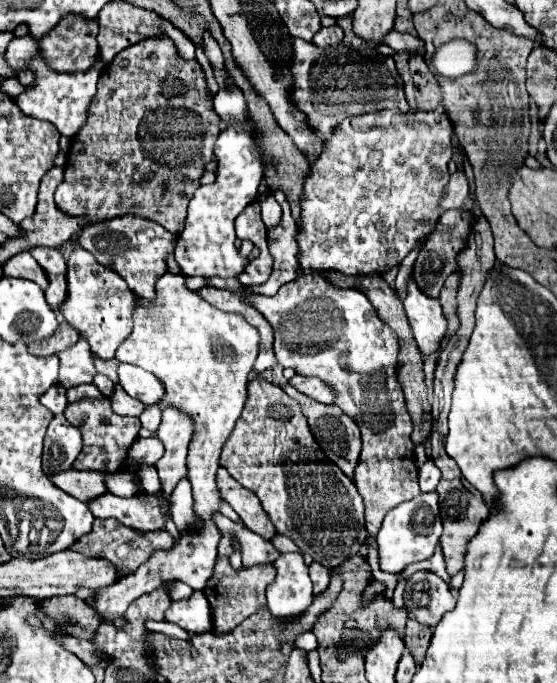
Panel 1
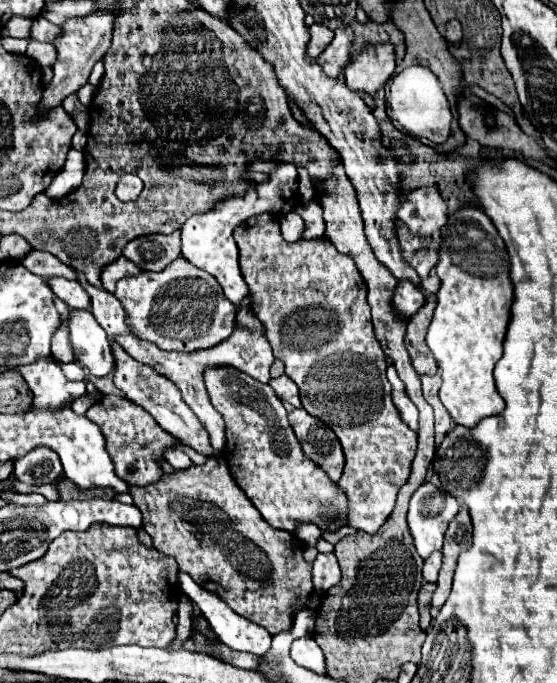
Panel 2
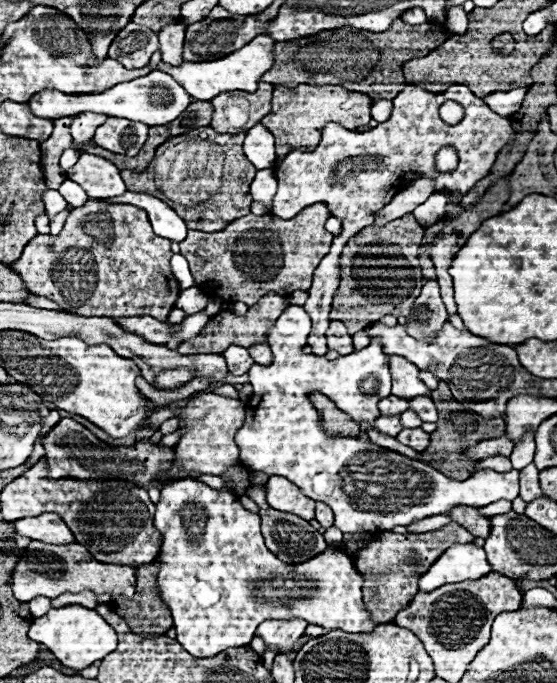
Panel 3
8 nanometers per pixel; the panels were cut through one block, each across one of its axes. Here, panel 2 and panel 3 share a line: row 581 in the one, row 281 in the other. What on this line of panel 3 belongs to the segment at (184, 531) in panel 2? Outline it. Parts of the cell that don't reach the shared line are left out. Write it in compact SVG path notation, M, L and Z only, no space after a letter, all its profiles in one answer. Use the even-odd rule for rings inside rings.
M322 202L308 206L290 220L276 218L274 214L246 214L218 232L188 230L186 240L180 242L180 254L190 264L194 286L204 290L204 294L254 306L268 292L290 296L294 290L310 288L312 274L324 254L328 254L334 238L324 228L328 218L330 212Z

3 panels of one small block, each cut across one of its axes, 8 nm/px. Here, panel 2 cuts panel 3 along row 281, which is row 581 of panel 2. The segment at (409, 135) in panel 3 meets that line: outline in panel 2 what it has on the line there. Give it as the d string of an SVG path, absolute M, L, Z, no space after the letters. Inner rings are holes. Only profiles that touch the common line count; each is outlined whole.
M318 554L314 560L314 590L318 594L324 594L332 586L340 582L340 566L334 554Z

